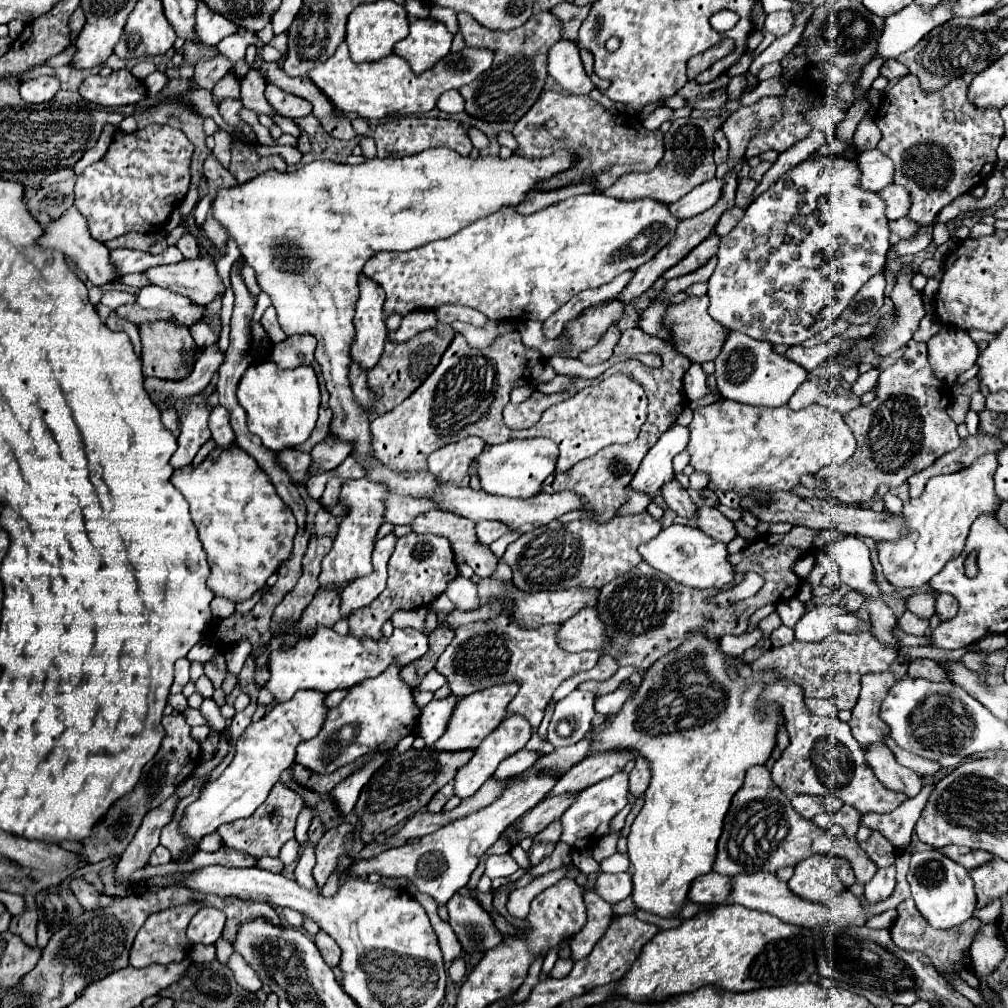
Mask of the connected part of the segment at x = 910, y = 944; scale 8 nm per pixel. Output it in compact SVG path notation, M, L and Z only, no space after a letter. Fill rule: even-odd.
M906 899L902 905L898 905L898 919L890 927L890 935L900 949L924 953L932 961L932 965L938 969L940 975L958 975L958 969L966 969L966 951L970 949L980 927L982 927L982 921L978 917L972 917L960 927L952 927L950 931L938 931L930 923L926 923L922 915L918 915L914 901Z

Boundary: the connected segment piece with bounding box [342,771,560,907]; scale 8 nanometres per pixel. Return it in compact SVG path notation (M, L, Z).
M546 771L546 773L532 773L528 775L526 781L514 781L510 783L510 787L506 787L504 795L490 807L484 807L482 811L476 811L454 823L448 823L446 827L438 829L432 835L424 835L420 841L412 845L386 849L372 859L354 859L352 865L342 873L342 877L348 875L368 877L370 873L378 873L382 877L404 877L414 883L416 891L430 895L436 901L436 905L442 907L456 891L460 891L468 883L480 857L500 839L500 835L520 815L530 811L536 803L540 803L546 797L546 793L554 787L558 777L560 775L554 771Z

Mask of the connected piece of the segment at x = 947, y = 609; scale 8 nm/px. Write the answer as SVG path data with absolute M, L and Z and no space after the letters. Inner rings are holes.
M938 593L936 597L936 613L942 621L952 619L958 613L958 599L950 593Z

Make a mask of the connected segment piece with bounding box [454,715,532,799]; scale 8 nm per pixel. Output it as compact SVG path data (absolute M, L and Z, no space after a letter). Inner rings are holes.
M510 715L508 719L504 719L504 721L480 743L480 747L474 751L474 757L470 759L470 763L468 763L466 767L462 767L462 771L458 771L458 775L456 775L456 785L454 785L456 791L454 791L454 793L456 793L460 799L466 799L466 797L474 795L474 793L482 787L482 783L484 783L488 777L494 775L498 763L500 763L504 757L508 757L508 755L512 755L512 753L524 749L524 745L528 743L530 737L532 737L532 727L530 727L530 723L526 721L526 717L522 717L522 715Z

